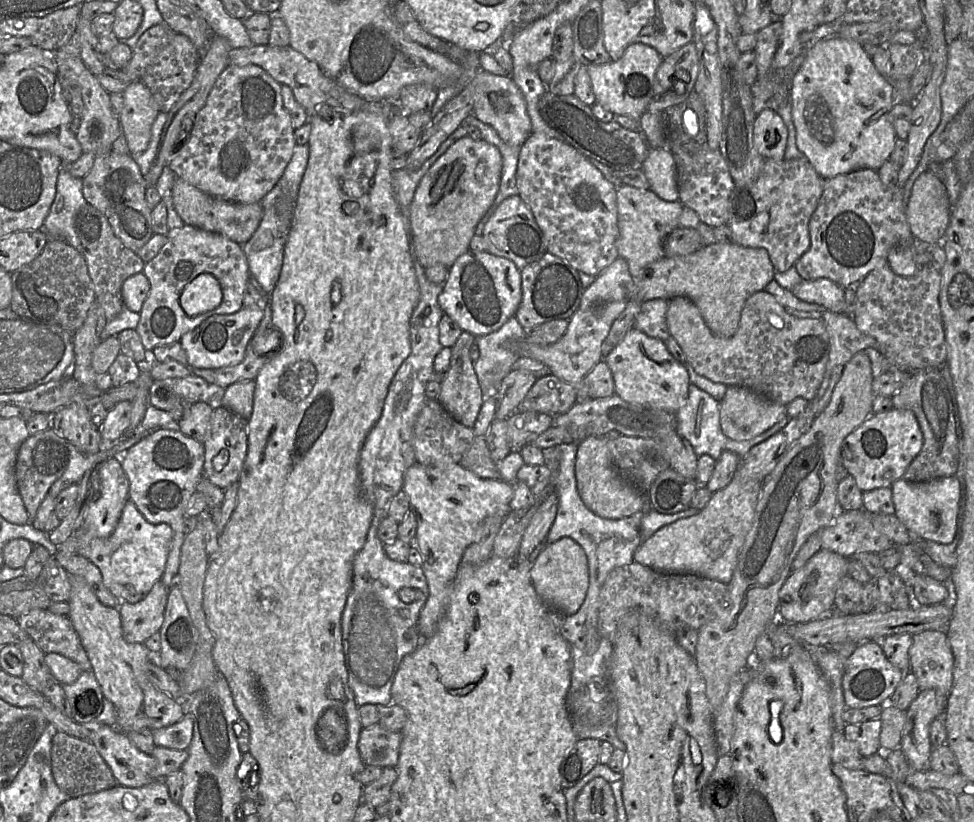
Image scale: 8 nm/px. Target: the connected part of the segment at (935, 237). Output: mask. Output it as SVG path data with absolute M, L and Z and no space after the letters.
M933 173L921 174L906 203L906 219L920 243L941 242L950 223L951 204L945 185Z

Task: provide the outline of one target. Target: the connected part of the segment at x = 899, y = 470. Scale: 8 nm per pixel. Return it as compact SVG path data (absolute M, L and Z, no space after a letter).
M893 408L887 412L871 414L845 438L841 448L841 465L847 475L855 479L862 492L891 487L895 481L903 477L909 465L920 453L922 446L923 433L916 415L911 410Z

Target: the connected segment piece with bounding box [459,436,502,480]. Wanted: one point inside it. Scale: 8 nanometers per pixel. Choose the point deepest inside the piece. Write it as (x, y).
(476, 458)

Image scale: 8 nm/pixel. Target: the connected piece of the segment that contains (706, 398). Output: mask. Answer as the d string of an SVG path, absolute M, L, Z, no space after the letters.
M690 384L688 389L687 401L684 406L682 406L676 412L676 417L677 433L690 443L697 457L709 455L715 461L720 458L723 451L731 451L742 459L753 447L766 441L783 429L790 419L788 416L786 416L784 419L773 425L770 429L761 435L754 437L753 439L741 442L731 440L723 434L720 427L719 401L715 400L708 393L692 384Z

